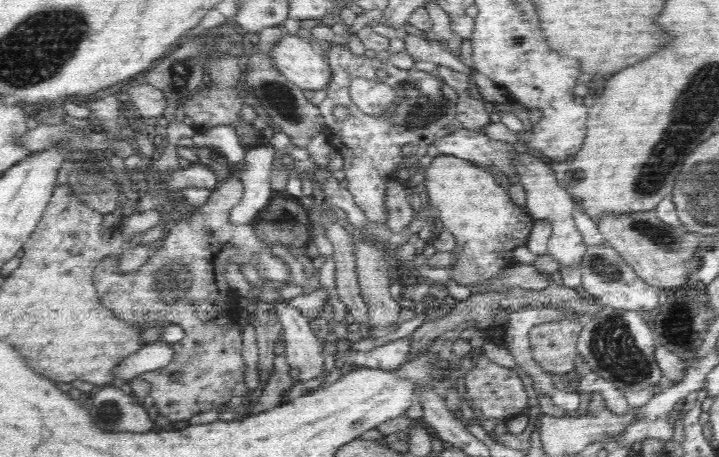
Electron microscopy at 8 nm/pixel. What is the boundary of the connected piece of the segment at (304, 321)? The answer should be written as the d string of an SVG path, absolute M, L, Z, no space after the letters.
M279 294L276 311L285 335L285 352L290 368L298 368L297 381L306 382L324 372L323 340L314 335L308 319Z

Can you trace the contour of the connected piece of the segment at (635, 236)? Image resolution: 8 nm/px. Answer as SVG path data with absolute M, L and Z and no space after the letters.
M655 209L644 212L632 212L632 214L608 214L608 216L602 216L596 224L598 231L605 239L605 243L616 249L618 254L635 270L635 273L644 282L657 289L662 288L665 294L679 291L680 286L686 284L688 274L696 272L700 265L700 255L697 254L697 248L701 240L698 240L698 235L696 233L687 234L662 223Z

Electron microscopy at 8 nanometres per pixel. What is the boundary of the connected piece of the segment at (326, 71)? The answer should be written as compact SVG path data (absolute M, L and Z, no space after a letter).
M284 34L268 53L274 59L274 67L284 75L288 80L297 84L306 93L311 94L314 91L326 90L332 82L332 71L327 59L322 57L320 49L308 39L297 34Z

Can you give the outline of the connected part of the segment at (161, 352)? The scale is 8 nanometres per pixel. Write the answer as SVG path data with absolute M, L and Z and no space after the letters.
M158 340L156 344L154 342L146 344L136 354L124 358L122 364L116 366L114 374L118 378L129 381L142 373L164 368L173 360L174 355L174 350L170 350L167 342L164 344L164 340Z

